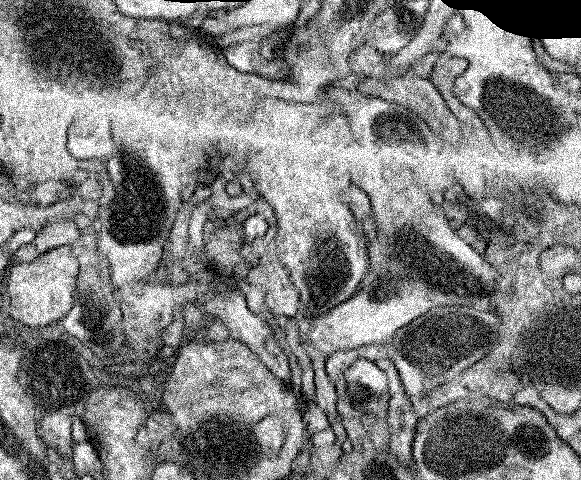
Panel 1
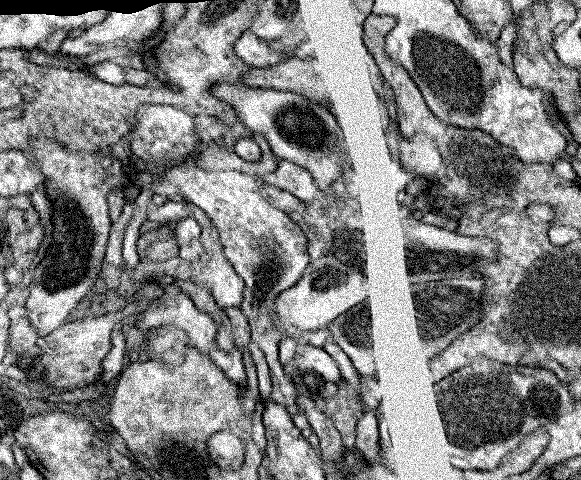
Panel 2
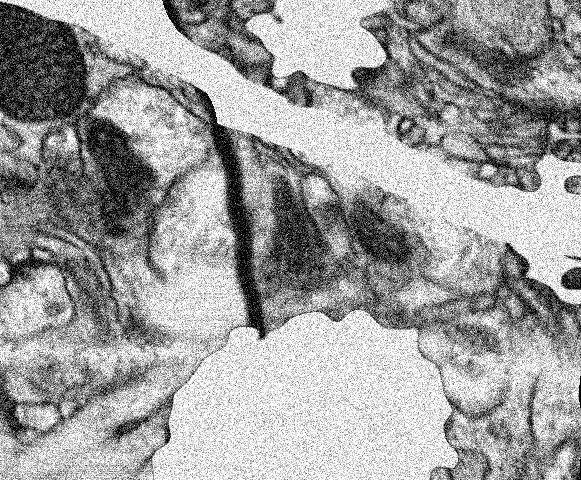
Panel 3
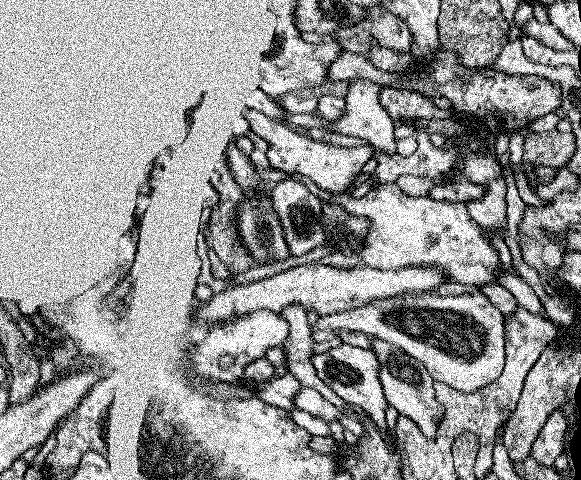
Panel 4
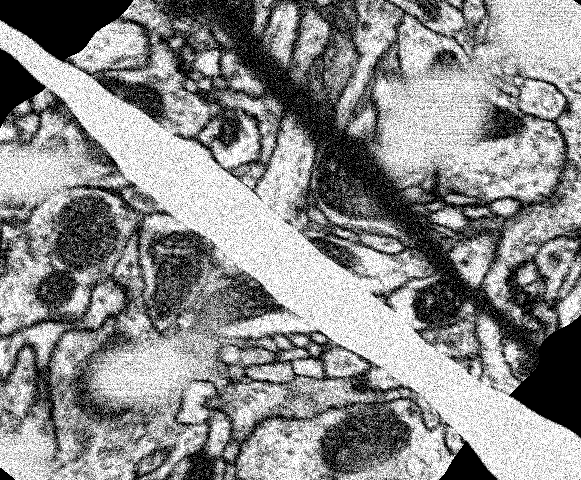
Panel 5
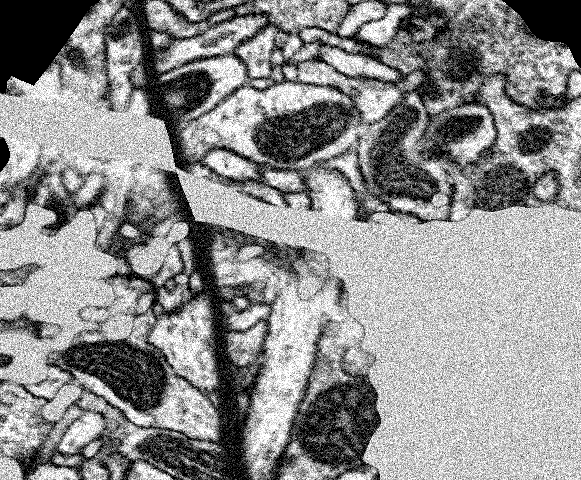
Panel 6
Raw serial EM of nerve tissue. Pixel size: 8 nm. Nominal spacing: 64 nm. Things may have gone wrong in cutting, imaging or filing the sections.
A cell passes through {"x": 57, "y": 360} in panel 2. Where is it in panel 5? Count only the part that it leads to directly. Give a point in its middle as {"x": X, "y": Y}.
{"x": 378, "y": 20}

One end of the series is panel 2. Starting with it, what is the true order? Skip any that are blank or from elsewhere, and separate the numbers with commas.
2, 1, 5, 6, 3, 4

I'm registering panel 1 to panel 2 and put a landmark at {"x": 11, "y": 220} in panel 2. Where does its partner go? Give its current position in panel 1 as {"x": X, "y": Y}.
{"x": 83, "y": 178}

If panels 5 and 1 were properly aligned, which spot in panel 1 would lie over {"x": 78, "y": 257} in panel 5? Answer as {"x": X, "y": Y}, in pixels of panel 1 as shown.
{"x": 491, "y": 441}

